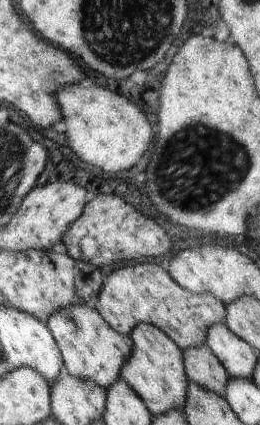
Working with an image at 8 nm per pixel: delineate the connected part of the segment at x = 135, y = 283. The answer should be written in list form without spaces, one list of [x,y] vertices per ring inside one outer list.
[[[137,263],[111,271],[96,296],[93,307],[111,329],[121,335],[130,335],[137,323],[151,323],[161,329],[179,349],[193,349],[205,342],[207,329],[225,319],[225,304],[211,293],[191,293],[153,263]]]

